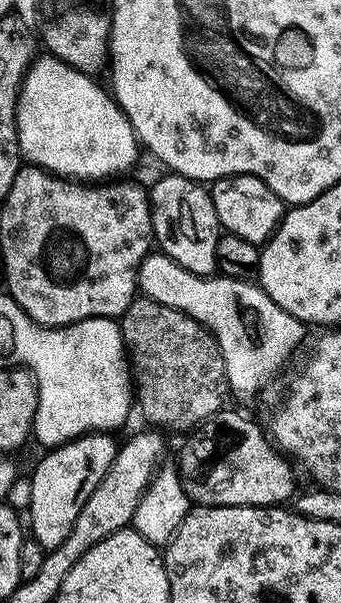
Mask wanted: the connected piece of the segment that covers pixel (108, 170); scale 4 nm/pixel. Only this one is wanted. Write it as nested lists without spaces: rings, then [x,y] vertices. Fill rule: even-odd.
[[[42,54],[35,59],[22,79],[22,87],[18,89],[18,141],[22,151],[22,159],[27,165],[43,168],[59,178],[71,182],[106,182],[118,178],[138,160],[140,141],[134,135],[134,127],[123,114],[113,95],[105,87],[102,88],[93,76],[86,76],[75,68],[68,67],[55,56]]]

